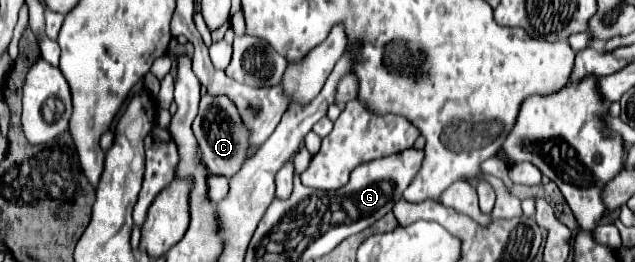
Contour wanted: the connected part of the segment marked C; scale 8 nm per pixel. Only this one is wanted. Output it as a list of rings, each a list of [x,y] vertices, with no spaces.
[[[213,95],[201,97],[199,113],[193,121],[193,133],[209,171],[225,177],[235,175],[235,171],[243,165],[243,159],[247,157],[249,143],[247,143],[247,129],[243,127],[243,123],[239,123],[239,113],[235,111],[235,105],[227,97],[213,97]]]

